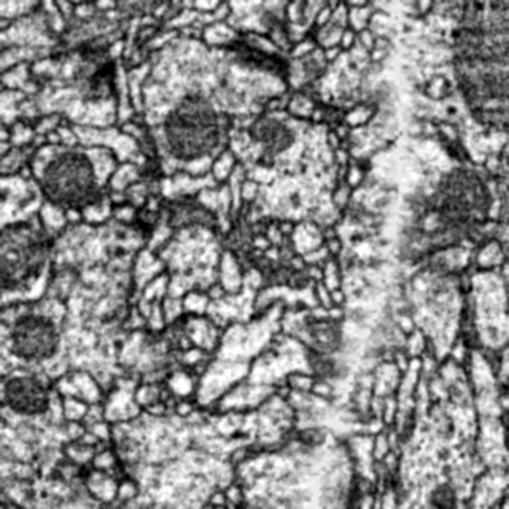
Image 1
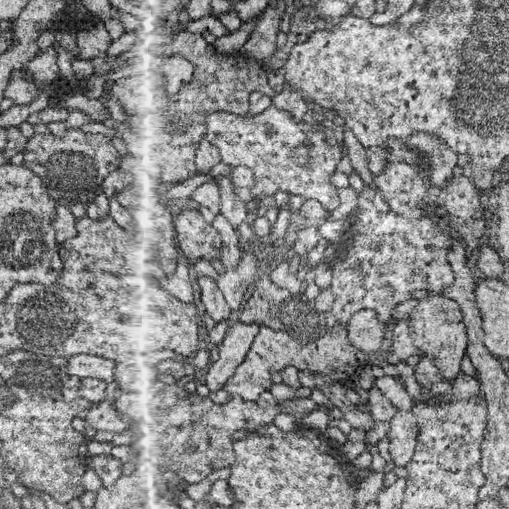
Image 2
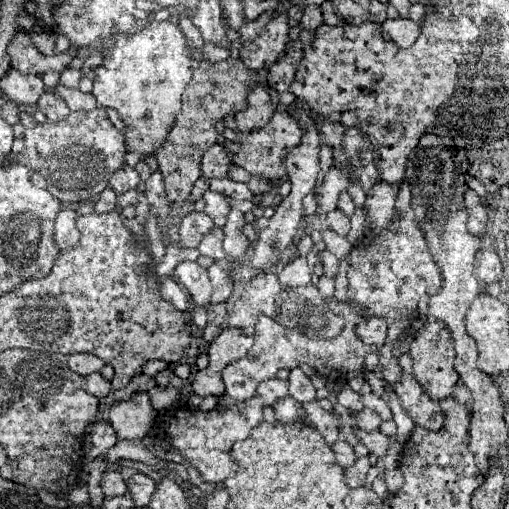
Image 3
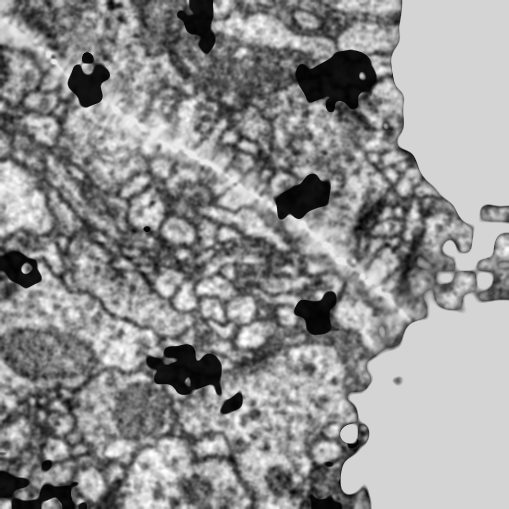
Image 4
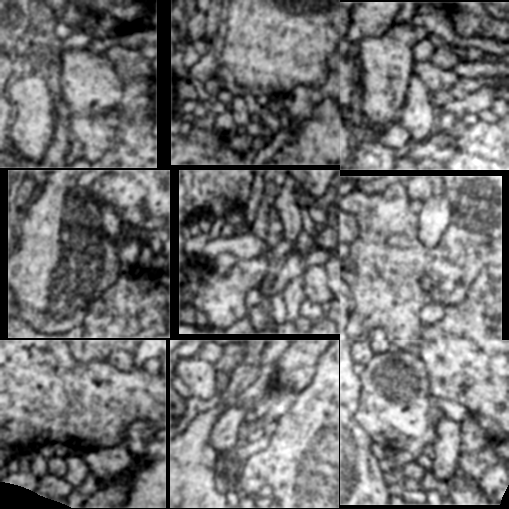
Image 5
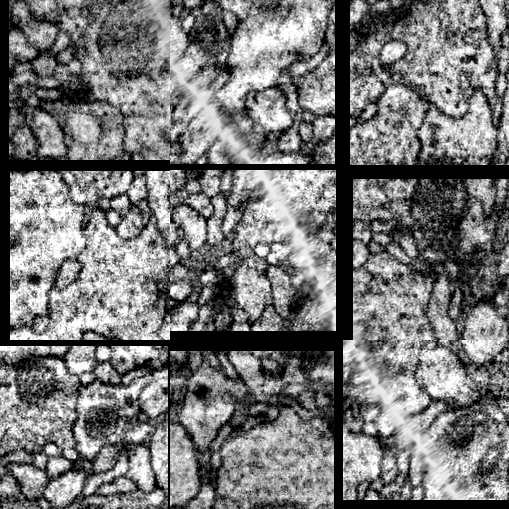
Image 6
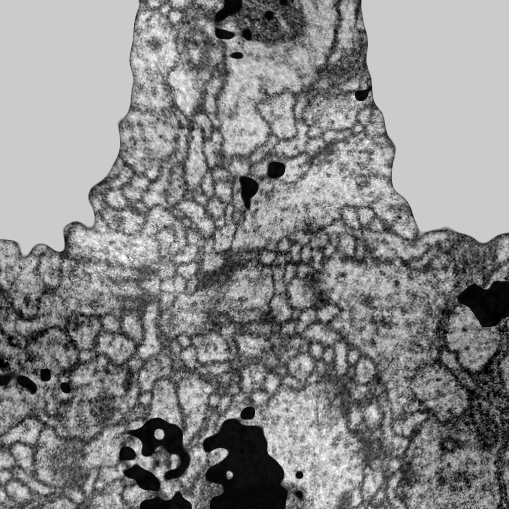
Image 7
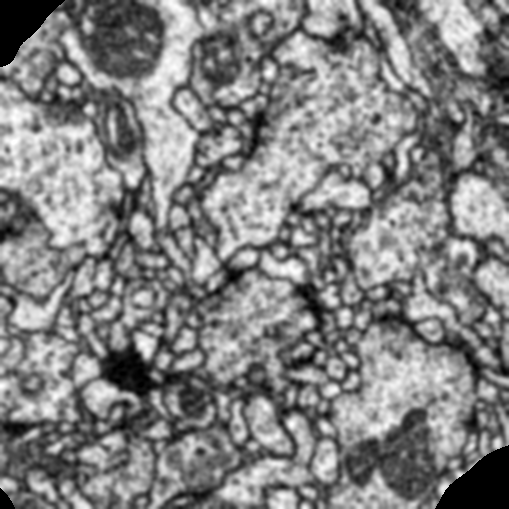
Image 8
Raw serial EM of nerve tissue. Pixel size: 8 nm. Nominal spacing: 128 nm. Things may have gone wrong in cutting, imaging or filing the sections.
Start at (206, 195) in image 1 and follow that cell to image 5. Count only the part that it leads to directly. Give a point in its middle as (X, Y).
(293, 293)

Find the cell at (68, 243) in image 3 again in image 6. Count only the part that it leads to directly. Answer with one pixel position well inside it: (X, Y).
(69, 272)

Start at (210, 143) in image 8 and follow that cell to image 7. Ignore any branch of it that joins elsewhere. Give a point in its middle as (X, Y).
(291, 148)

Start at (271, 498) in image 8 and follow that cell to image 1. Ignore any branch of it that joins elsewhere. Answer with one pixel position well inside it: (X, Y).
(120, 406)

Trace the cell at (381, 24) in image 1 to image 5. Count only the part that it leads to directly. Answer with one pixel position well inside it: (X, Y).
(57, 465)

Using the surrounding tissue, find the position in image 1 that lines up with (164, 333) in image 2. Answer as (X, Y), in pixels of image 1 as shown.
(139, 354)

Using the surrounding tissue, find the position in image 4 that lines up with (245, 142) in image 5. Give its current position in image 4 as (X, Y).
(355, 236)

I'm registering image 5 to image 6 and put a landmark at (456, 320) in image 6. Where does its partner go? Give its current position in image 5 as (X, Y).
(66, 145)

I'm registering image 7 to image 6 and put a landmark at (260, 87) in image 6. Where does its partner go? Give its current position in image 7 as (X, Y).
(267, 103)

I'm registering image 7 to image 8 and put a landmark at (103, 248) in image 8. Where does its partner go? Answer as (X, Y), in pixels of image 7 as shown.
(145, 160)

